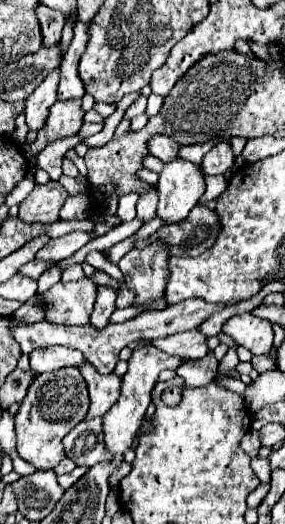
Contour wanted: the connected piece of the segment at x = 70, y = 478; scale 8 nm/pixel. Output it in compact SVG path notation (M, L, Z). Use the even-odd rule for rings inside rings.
M76 467L72 473L60 475L60 477L58 477L58 483L60 483L64 489L68 489L68 487L72 487L72 485L74 485L86 471L88 471L88 467Z

